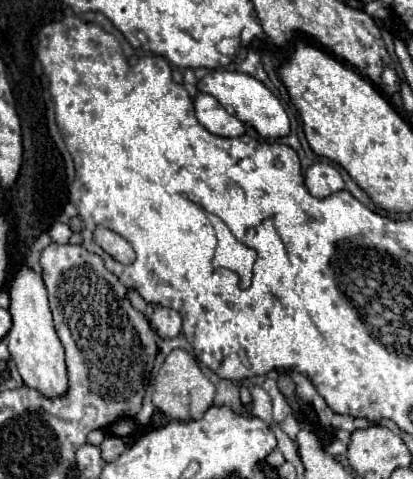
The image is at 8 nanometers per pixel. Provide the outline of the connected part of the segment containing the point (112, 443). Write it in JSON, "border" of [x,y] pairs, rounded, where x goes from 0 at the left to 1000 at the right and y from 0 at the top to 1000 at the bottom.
{"border":[[[257,910],[252,923],[242,927],[242,939],[247,939],[247,956],[257,965],[271,965],[305,939],[305,927],[286,910]]]}

